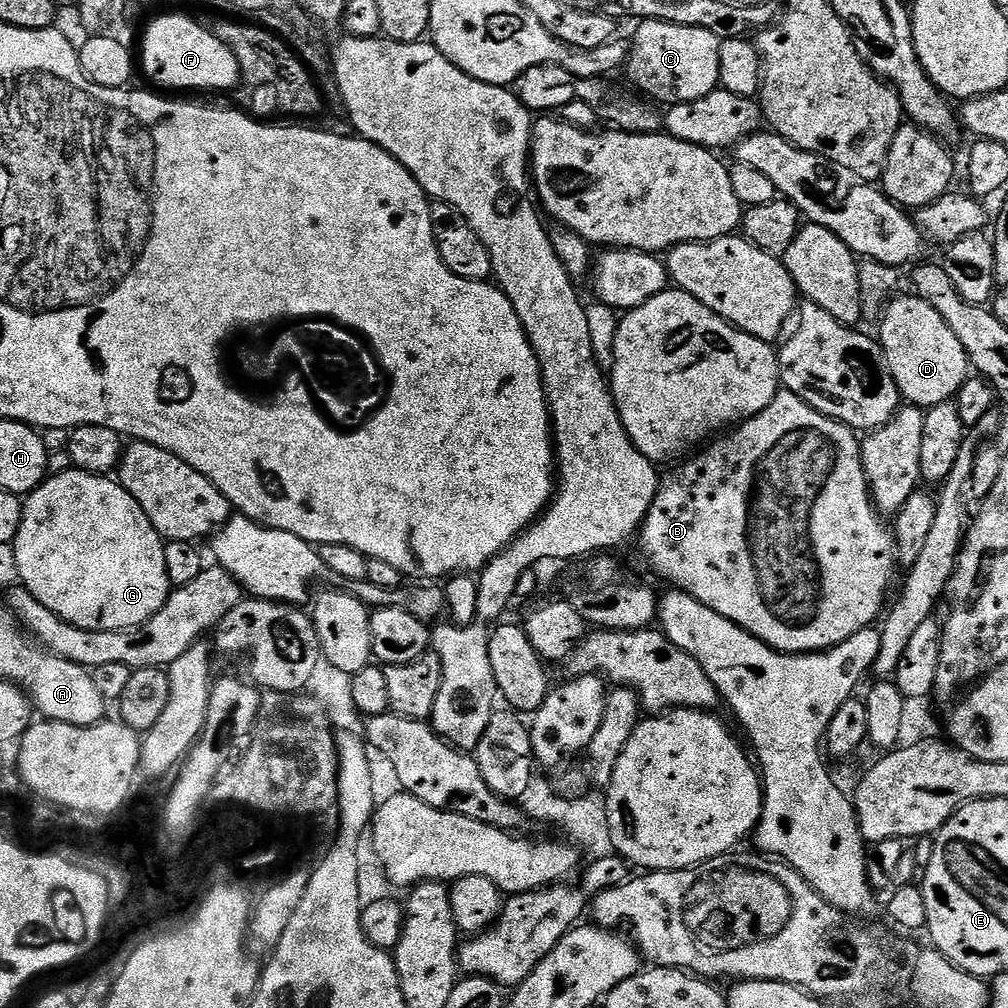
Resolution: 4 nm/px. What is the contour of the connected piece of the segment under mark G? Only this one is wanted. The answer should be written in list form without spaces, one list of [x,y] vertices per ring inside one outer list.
[[[75,470],[66,474],[48,476],[44,483],[39,484],[34,491],[27,493],[23,505],[22,522],[14,541],[16,549],[14,567],[19,583],[27,588],[30,594],[34,594],[34,598],[38,602],[42,602],[42,606],[46,606],[46,610],[50,610],[60,620],[65,620],[82,630],[90,630],[91,632],[137,628],[162,610],[162,606],[168,601],[168,593],[173,589],[166,574],[166,554],[164,553],[166,541],[164,537],[158,534],[158,530],[154,530],[150,518],[146,518],[146,510],[142,510],[142,506],[138,506],[136,499],[120,485],[119,479],[108,474],[77,472]]]

